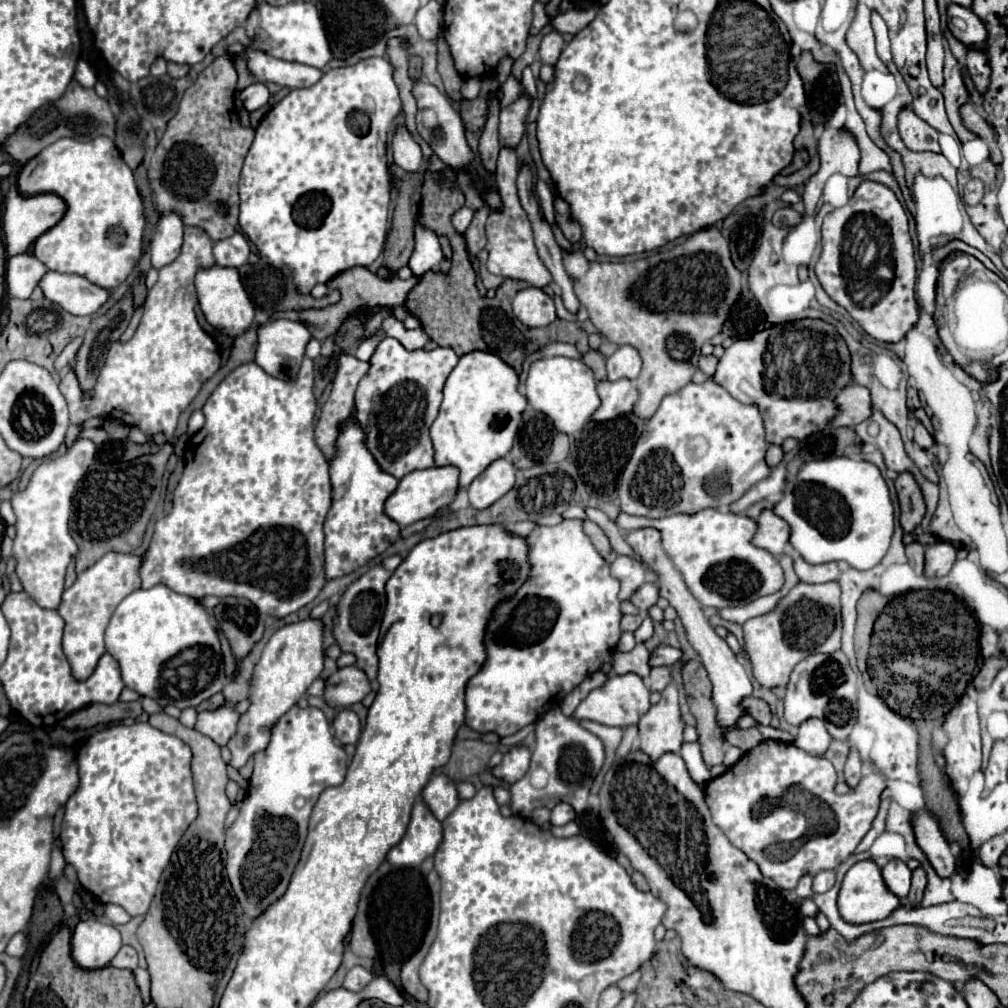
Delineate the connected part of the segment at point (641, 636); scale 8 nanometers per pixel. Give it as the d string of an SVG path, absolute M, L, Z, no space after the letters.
M644 617L642 625L634 631L634 637L636 637L636 641L638 641L638 643L644 643L644 641L648 641L652 635L654 635L654 625L652 625L652 619L650 619L650 617Z

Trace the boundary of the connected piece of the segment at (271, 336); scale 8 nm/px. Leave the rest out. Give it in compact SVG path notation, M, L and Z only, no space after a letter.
M278 319L258 325L258 349L254 363L276 379L294 381L310 339L312 335L304 323Z

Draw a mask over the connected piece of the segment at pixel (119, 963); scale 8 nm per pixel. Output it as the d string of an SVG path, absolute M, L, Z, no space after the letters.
M122 945L120 951L114 955L114 959L110 961L112 967L118 967L118 969L136 969L138 967L138 955L136 955L136 949L130 947L130 945Z

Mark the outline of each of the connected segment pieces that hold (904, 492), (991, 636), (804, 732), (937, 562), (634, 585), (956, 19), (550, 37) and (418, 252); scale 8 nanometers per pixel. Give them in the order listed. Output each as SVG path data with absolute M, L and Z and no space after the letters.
M904 471L896 479L896 493L900 501L900 523L904 531L912 531L920 525L926 513L926 503L912 473Z
M982 627L982 637L980 637L980 649L984 657L994 655L1000 649L1000 637L992 627Z
M806 719L800 723L800 733L794 739L794 745L812 755L824 755L832 737L828 735L820 719Z
M934 543L926 547L926 569L930 579L944 577L950 573L956 561L956 547L952 543Z
M618 557L612 563L612 575L620 581L620 599L630 599L632 593L646 581L646 571L640 561L634 561L630 557Z
M952 3L948 7L948 29L964 45L970 45L976 49L986 49L988 31L986 31L984 23L976 17L976 13L972 13L972 9L964 9L964 7Z
M550 31L548 35L544 35L544 39L540 43L540 59L542 59L542 63L556 65L562 49L564 49L564 39L562 39L562 35L558 31Z
M416 225L416 249L408 261L412 275L422 277L426 271L438 269L440 259L442 259L442 249L438 243L438 235L428 229L420 229L420 225Z

